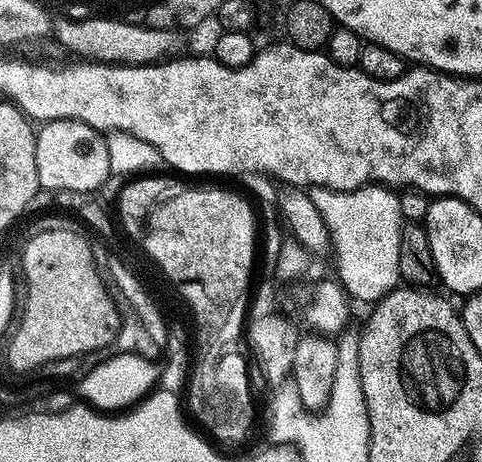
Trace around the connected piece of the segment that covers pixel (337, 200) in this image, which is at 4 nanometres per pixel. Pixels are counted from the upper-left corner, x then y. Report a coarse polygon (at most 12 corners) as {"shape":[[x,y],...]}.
{"shape":[[306,192],[332,233],[340,286],[374,305],[401,282],[399,194]]}

